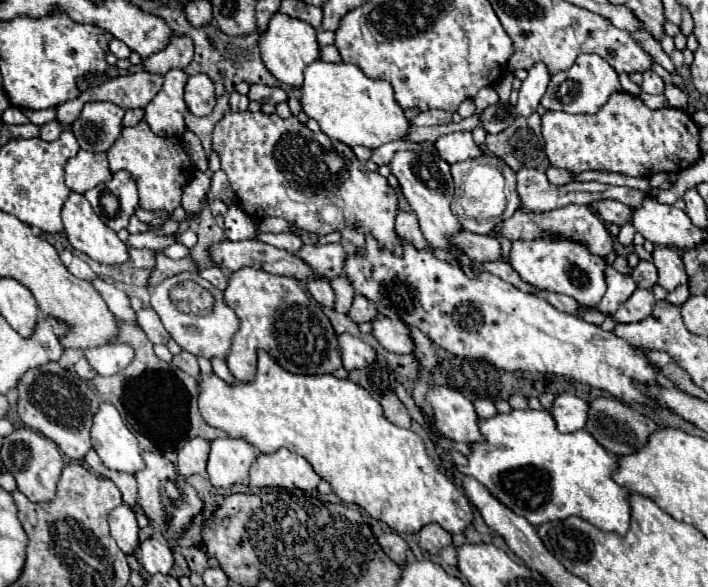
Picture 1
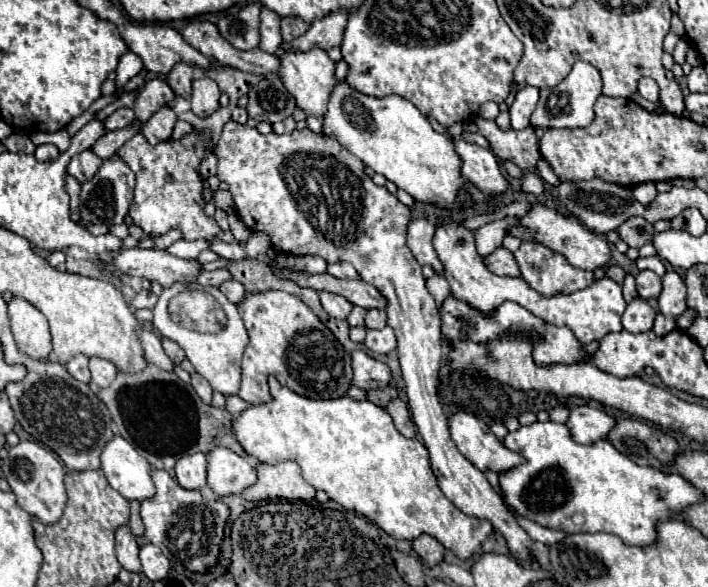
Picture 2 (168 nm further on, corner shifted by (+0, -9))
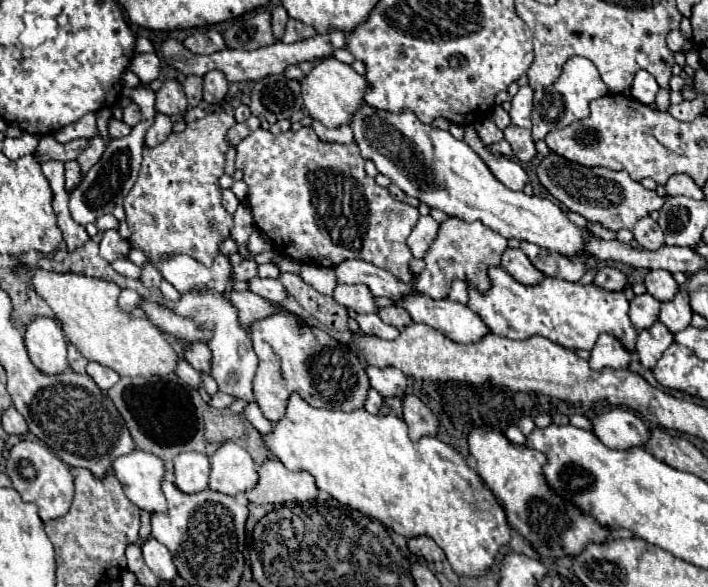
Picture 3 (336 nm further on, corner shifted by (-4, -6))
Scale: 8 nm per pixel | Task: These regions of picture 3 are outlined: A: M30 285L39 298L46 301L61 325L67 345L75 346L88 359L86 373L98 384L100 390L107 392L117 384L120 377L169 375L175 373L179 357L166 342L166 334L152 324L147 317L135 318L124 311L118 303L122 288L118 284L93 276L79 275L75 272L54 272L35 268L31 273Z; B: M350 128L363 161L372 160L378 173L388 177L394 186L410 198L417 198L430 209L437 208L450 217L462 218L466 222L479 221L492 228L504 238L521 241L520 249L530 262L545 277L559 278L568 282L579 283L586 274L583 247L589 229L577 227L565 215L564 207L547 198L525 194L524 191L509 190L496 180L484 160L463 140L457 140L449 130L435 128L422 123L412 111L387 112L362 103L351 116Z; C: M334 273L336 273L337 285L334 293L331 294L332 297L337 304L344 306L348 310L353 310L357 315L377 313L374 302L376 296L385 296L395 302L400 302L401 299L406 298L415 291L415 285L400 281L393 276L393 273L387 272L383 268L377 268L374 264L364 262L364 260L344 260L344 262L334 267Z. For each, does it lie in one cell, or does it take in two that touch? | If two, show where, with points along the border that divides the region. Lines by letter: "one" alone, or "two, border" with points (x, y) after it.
A: two, border (89, 361), (97, 361), (107, 365), (120, 376)
B: two, border (521, 241), (530, 241), (565, 255), (581, 254)
C: two, border (337, 283), (363, 284), (375, 296)

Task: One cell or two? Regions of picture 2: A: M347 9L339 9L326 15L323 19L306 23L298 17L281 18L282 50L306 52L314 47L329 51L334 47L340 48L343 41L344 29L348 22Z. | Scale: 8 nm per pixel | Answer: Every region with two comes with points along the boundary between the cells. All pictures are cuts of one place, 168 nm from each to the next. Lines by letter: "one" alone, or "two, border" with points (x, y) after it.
A: two, border (310, 24), (300, 36), (283, 41)

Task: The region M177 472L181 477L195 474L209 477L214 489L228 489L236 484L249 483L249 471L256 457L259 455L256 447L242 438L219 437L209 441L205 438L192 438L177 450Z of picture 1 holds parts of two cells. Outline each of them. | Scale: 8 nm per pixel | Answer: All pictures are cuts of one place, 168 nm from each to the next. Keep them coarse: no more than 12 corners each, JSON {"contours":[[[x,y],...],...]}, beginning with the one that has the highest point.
{"contours":[[[192,438],[177,450],[181,477],[205,477],[210,442]],[[242,438],[210,442],[206,476],[214,489],[249,483],[259,455]]]}

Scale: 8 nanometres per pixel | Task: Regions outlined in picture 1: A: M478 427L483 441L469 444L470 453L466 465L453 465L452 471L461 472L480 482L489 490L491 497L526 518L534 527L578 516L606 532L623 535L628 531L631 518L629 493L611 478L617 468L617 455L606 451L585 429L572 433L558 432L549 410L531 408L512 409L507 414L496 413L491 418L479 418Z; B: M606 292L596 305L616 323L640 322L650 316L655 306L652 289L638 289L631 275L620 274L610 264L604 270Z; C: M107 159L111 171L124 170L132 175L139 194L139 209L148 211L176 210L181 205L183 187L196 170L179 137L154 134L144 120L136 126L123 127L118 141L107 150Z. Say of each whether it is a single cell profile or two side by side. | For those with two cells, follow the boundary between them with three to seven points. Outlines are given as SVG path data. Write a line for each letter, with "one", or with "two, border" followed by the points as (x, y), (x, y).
A: one
B: two, border (637, 289), (623, 302), (611, 316)
C: one

